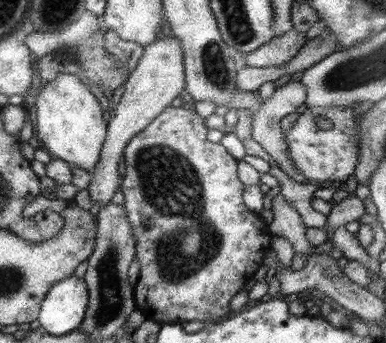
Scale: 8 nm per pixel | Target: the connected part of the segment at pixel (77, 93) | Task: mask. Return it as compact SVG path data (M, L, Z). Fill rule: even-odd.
M58 73L54 80L47 81L41 88L35 104L37 139L41 147L56 158L92 173L100 160L108 123L108 114L98 91L78 74Z

